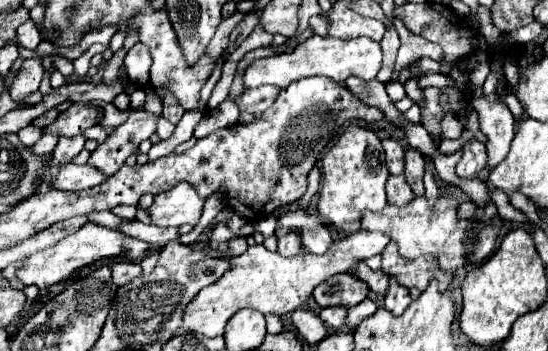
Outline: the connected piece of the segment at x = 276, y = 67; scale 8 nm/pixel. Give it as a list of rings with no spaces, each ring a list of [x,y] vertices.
[[[313,34],[305,42],[301,42],[293,52],[283,52],[279,56],[253,60],[245,70],[245,86],[255,88],[263,84],[273,84],[279,88],[287,88],[287,84],[307,78],[307,76],[329,76],[335,82],[345,82],[349,76],[359,76],[363,80],[373,80],[381,70],[383,50],[381,44],[367,38],[335,38],[335,36],[319,36]]]

